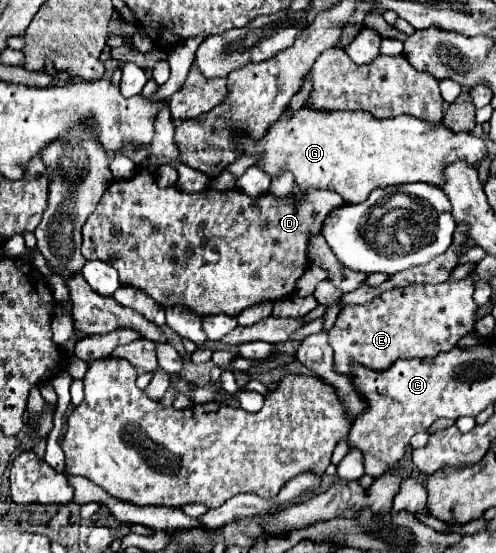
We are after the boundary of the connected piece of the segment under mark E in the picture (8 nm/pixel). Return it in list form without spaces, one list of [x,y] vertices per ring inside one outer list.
[[[467,277],[439,285],[405,285],[385,291],[369,303],[343,305],[329,331],[329,345],[335,351],[335,371],[351,375],[353,363],[373,371],[385,371],[397,359],[433,359],[441,351],[451,351],[461,337],[475,329],[477,303],[471,281]]]

